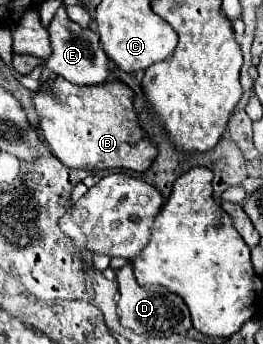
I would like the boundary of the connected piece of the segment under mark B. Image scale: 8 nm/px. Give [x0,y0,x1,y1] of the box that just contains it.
[32,76,158,172]

